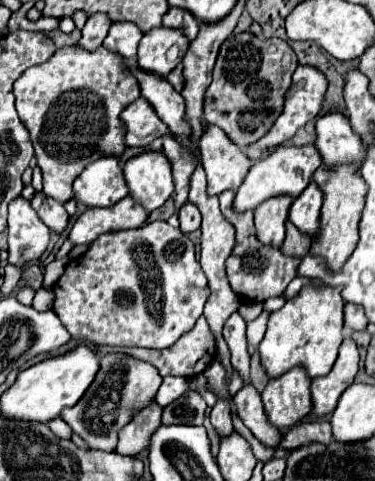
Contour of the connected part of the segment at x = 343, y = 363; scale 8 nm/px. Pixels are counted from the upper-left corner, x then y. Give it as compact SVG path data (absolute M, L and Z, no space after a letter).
M344 338L332 372L320 378L312 378L310 386L312 414L326 416L334 412L340 394L354 382L356 372L358 372L358 348L352 338Z

